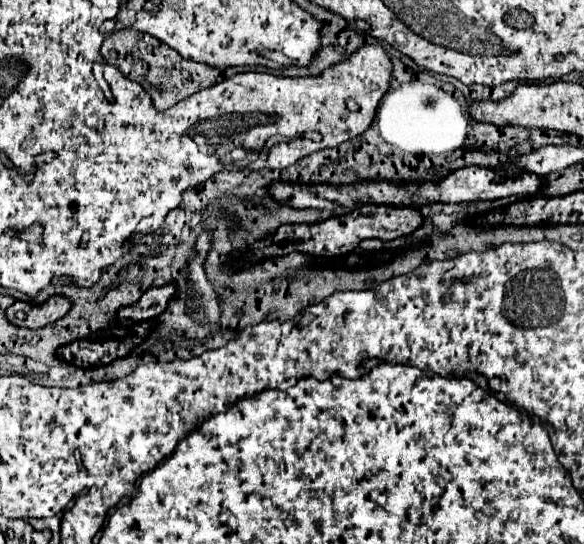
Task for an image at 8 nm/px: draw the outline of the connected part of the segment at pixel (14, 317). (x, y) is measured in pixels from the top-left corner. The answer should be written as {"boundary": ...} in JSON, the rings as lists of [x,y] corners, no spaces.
{"boundary":[[[55,296],[41,306],[33,306],[29,302],[17,300],[15,304],[11,304],[5,310],[5,316],[13,326],[37,330],[37,328],[43,328],[47,324],[53,324],[55,320],[59,320],[67,312],[69,312],[69,300],[63,296]]]}

